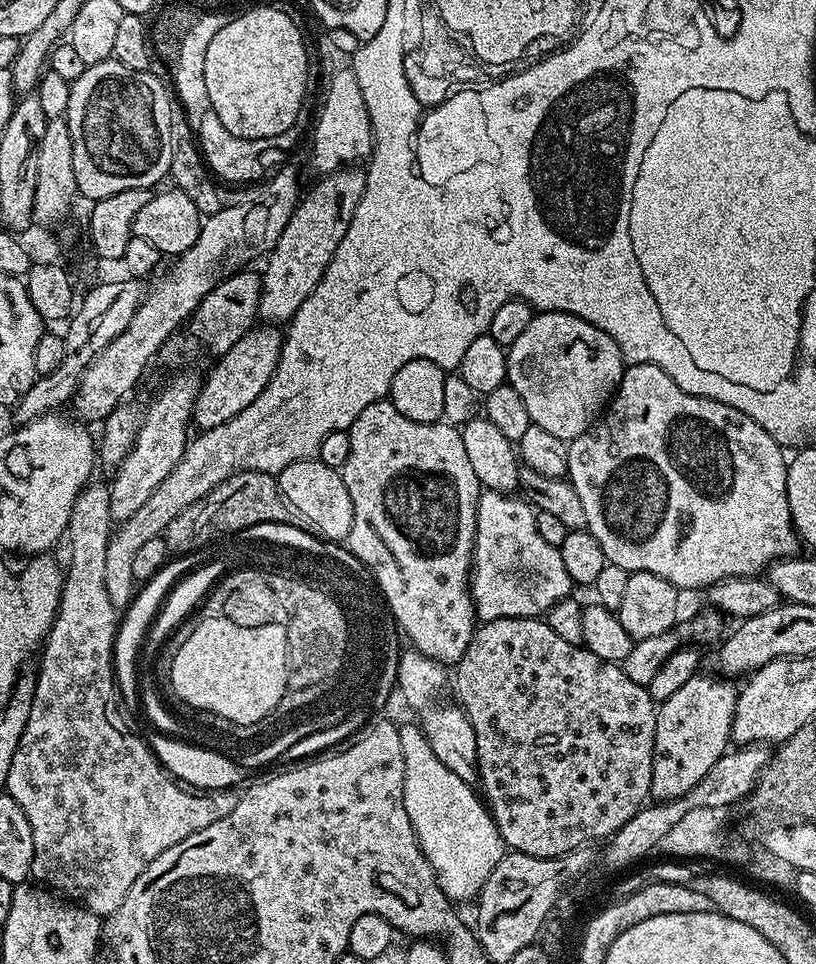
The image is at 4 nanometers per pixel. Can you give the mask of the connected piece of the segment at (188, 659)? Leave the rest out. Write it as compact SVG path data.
M208 620L208 624L197 623L192 635L174 654L172 692L192 708L228 718L233 726L256 726L263 716L277 711L280 700L288 691L288 681L284 680L286 664L284 632L280 632L280 628L236 628L236 624L224 624L224 620Z

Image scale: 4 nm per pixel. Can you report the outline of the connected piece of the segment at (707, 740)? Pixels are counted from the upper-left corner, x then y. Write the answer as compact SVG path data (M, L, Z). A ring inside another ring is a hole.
M704 675L690 678L670 698L659 701L650 793L653 801L667 802L694 790L706 778L710 766L729 751L738 688L731 679Z

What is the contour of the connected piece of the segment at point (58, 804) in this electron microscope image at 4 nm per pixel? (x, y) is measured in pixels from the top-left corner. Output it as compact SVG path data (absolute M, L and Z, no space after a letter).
M85 484L81 492L76 495L74 506L70 510L70 522L66 533L66 544L68 540L68 568L64 572L64 590L60 594L60 608L56 611L56 620L48 631L48 639L42 645L39 653L40 664L36 673L36 689L34 690L34 702L30 706L30 718L26 721L26 730L22 730L22 738L18 742L18 750L14 750L14 762L10 762L10 774L8 775L7 795L22 806L22 814L26 814L26 822L30 822L30 834L34 834L34 862L32 863L31 879L47 886L53 893L67 898L69 901L81 904L83 908L89 908L94 915L106 918L122 906L122 898L138 882L138 874L162 854L162 850L170 850L182 838L190 838L190 834L198 834L198 830L206 830L218 818L226 818L238 806L240 792L226 788L200 789L193 788L177 780L167 768L161 764L156 757L155 751L144 740L139 740L134 733L128 729L126 721L120 717L120 708L116 705L118 701L118 689L114 679L114 649L116 647L116 633L118 631L118 609L110 602L108 591L104 585L104 574L106 572L106 546L108 539L114 531L114 521L110 514L110 494L108 484Z

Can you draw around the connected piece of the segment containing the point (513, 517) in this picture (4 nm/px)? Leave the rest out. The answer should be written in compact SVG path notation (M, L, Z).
M481 491L476 507L470 591L481 621L540 618L559 600L573 595L574 585L570 574L566 574L560 549L538 534L536 512L527 499L506 492Z

